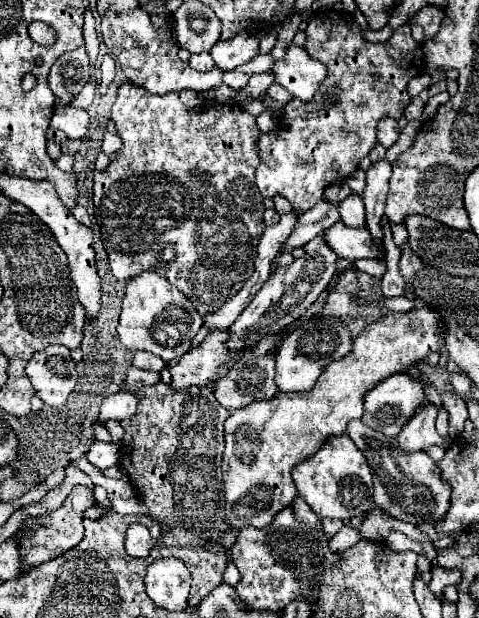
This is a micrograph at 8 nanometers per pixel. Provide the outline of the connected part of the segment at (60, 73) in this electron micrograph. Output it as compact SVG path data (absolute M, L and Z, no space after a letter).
M80 45L76 51L58 57L48 75L50 89L56 95L54 107L58 109L68 105L74 99L74 95L82 91L88 79L90 79L90 57L86 45Z

